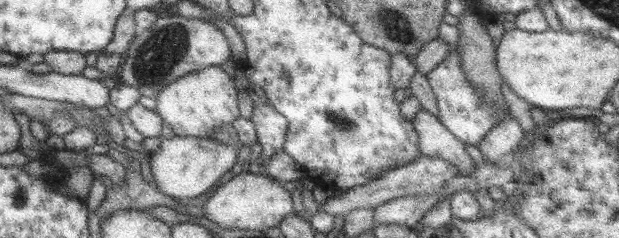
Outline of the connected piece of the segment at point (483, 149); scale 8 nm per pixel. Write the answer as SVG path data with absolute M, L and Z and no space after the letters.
M508 114L500 124L487 132L486 138L476 146L488 163L502 164L504 156L524 143L522 125Z

